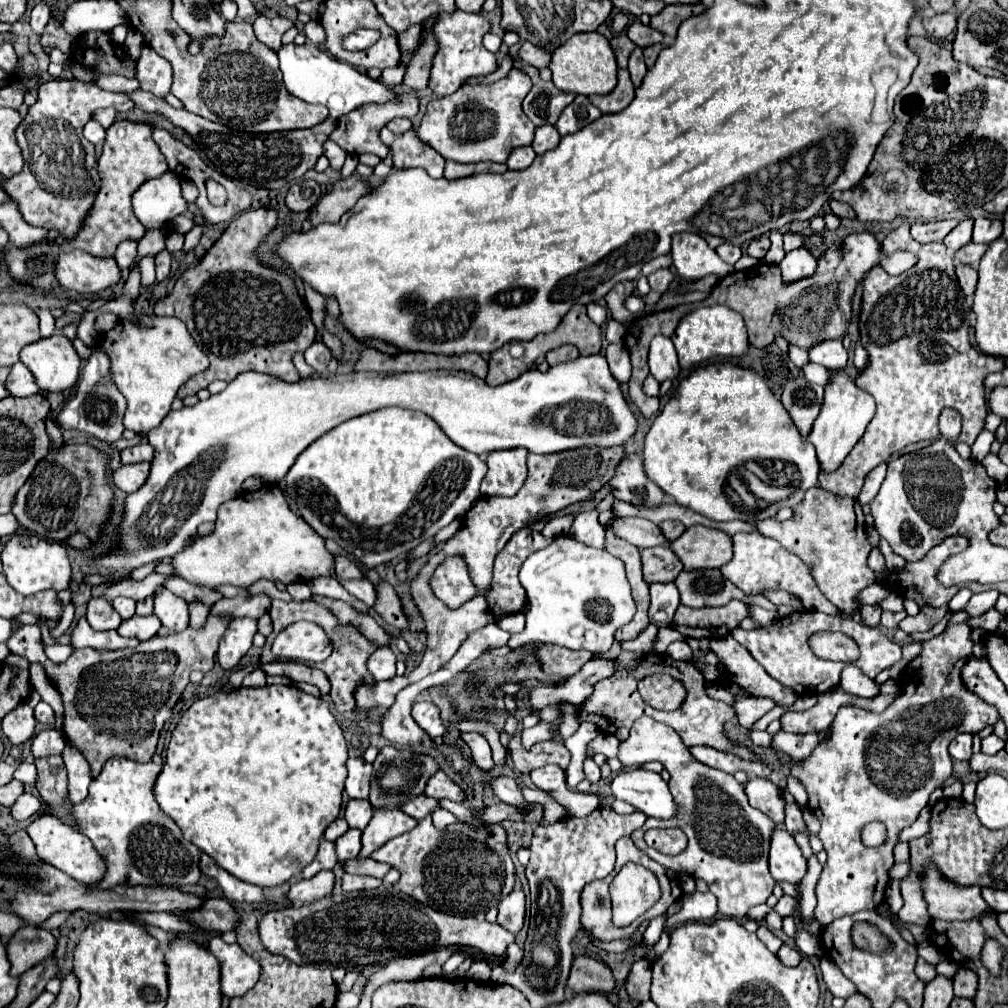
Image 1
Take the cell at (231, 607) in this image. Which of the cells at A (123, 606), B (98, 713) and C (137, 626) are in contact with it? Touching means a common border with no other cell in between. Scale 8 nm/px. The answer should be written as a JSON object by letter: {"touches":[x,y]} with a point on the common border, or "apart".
{"A":"apart","B":{"touches":[222,614]},"C":"apart"}

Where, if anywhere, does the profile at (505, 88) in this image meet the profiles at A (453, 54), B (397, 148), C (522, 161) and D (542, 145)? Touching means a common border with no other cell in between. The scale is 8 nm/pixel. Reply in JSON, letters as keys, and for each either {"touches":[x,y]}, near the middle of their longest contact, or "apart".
{"A":{"touches":[451,93]},"B":{"touches":[430,146]},"C":{"touches":[514,148]},"D":{"touches":[533,135]}}

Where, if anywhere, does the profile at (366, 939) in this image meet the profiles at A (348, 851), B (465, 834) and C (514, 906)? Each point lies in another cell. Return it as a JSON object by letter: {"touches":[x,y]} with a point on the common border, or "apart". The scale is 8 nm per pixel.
{"A":"apart","B":{"touches":[433,907]},"C":{"touches":[505,929]}}

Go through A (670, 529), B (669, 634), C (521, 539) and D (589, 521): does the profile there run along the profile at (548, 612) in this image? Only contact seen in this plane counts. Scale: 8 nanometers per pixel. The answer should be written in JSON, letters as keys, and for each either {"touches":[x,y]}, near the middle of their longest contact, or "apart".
{"A":"apart","B":"apart","C":{"touches":[520,568]},"D":{"touches":[585,543]}}

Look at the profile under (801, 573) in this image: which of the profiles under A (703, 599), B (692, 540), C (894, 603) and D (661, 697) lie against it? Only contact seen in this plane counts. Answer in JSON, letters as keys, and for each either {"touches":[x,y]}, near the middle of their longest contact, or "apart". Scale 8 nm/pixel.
{"A":{"touches":[736,586]},"B":{"touches":[732,554]},"C":"apart","D":"apart"}

